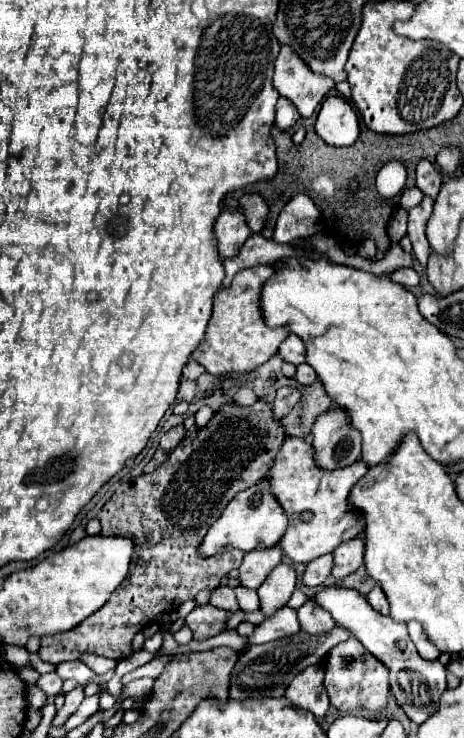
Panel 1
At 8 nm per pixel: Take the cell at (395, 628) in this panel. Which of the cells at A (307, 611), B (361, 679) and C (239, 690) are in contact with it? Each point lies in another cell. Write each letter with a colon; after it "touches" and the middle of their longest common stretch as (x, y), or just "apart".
A: touches (324, 608)
B: touches (376, 658)
C: touches (344, 627)

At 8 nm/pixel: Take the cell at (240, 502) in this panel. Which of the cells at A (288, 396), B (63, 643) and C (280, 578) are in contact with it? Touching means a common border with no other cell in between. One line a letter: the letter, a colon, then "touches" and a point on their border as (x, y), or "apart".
A: apart
B: touches (215, 520)
C: apart

